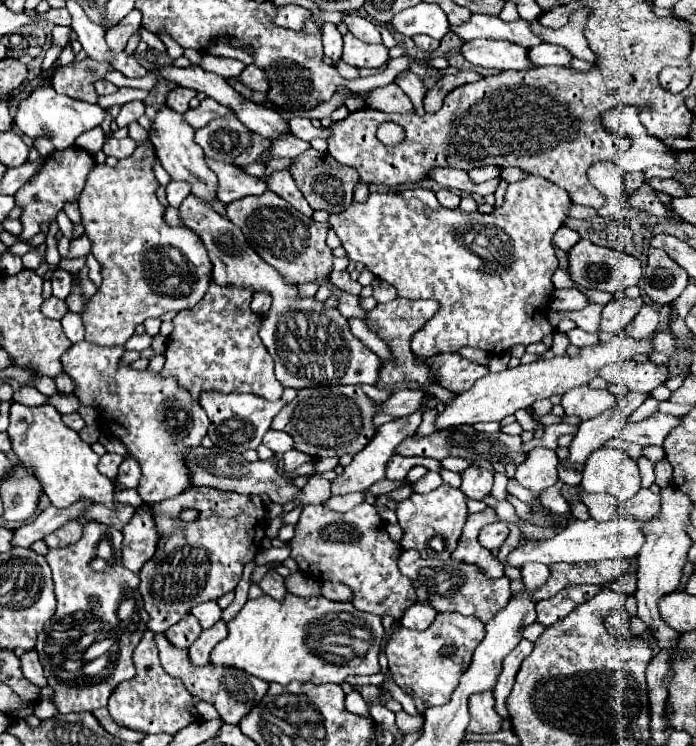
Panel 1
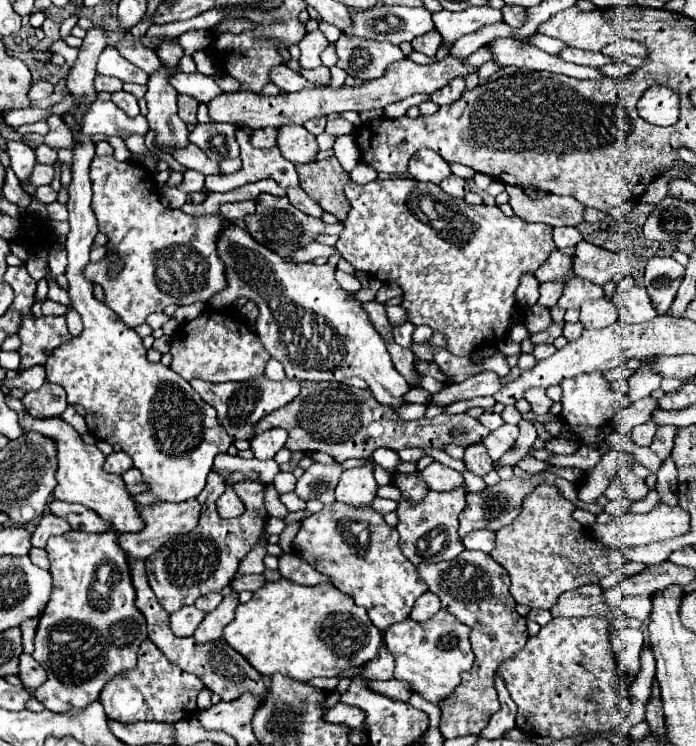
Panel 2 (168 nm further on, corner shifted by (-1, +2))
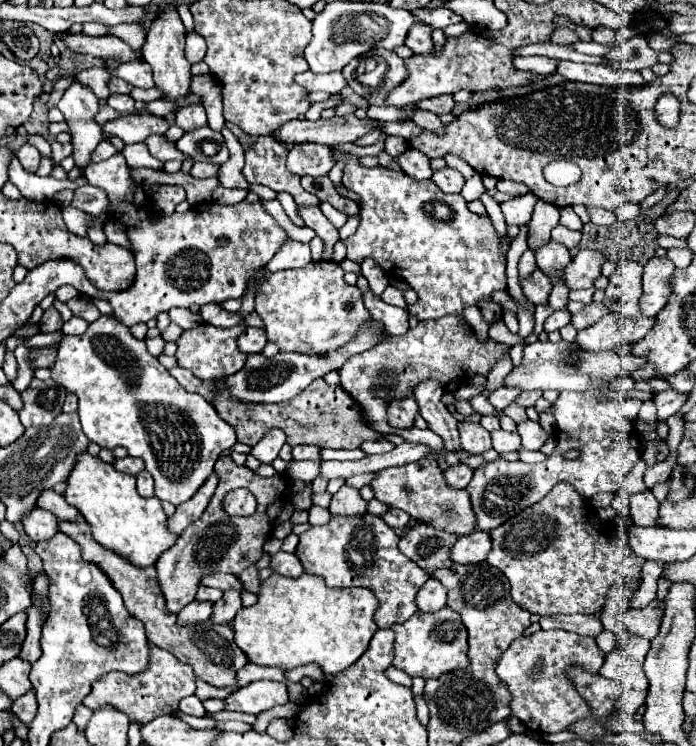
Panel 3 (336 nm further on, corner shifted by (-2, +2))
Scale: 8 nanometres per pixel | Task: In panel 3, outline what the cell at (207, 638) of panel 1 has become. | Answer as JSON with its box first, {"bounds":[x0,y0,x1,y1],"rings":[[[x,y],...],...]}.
{"bounds":[212,590,242,624],"rings":[[[226,590],[224,596],[214,604],[212,612],[212,622],[222,624],[222,622],[232,622],[236,612],[242,608],[242,598],[240,590]]]}

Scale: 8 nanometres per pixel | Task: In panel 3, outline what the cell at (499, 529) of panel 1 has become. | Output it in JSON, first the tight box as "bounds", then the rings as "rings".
{"bounds":[450,532,490,564],"rings":[[[474,532],[472,536],[458,538],[450,546],[450,558],[456,564],[480,564],[490,552],[490,536],[486,532]]]}

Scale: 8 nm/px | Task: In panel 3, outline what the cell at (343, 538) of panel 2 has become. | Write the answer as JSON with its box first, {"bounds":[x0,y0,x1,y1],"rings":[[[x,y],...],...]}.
{"bounds":[296,514,430,628],"rings":[[[372,514],[356,516],[356,518],[338,518],[324,526],[312,526],[304,534],[300,534],[300,544],[296,548],[296,556],[300,558],[306,572],[322,576],[328,586],[364,586],[372,590],[378,598],[380,608],[376,610],[378,628],[390,628],[392,624],[402,624],[412,614],[418,612],[416,592],[430,578],[418,564],[412,564],[400,550],[400,538],[394,530],[380,518]]]}

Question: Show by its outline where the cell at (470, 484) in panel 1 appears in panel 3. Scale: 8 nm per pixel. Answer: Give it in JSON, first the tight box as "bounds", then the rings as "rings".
{"bounds":[458,420,490,454],"rings":[[[460,420],[458,432],[460,432],[462,448],[466,452],[482,454],[486,448],[490,448],[490,432],[484,430],[480,424],[474,424],[474,422],[468,422],[468,420]]]}

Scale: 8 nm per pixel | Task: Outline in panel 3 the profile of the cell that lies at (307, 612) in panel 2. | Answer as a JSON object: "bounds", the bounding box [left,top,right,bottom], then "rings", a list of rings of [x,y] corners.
{"bounds":[232,572,378,674],"rings":[[[304,572],[298,578],[272,574],[258,594],[258,602],[242,608],[232,620],[236,644],[250,662],[258,666],[278,666],[290,670],[316,662],[324,674],[340,674],[352,666],[366,650],[378,630],[374,612],[376,596],[366,588],[328,588],[322,576]]]}

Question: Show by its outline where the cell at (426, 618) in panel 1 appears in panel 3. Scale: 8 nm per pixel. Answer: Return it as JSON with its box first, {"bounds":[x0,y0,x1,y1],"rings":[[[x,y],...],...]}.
{"bounds":[416,578,446,612],"rings":[[[428,578],[428,582],[416,594],[416,604],[418,604],[418,610],[422,610],[422,612],[436,612],[436,610],[444,608],[446,606],[446,588],[438,580]]]}

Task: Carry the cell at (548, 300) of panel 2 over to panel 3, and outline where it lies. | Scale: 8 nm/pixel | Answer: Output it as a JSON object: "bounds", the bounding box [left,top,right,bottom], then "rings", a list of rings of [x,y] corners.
{"bounds":[518,268,552,306],"rings":[[[538,268],[528,278],[518,278],[518,284],[520,284],[522,294],[526,296],[526,300],[536,304],[536,306],[544,304],[550,296],[550,290],[552,290],[552,284],[544,276],[544,272],[540,272]]]}

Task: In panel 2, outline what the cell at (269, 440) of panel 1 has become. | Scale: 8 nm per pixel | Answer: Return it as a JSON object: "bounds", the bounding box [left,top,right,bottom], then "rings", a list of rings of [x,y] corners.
{"bounds":[251,428,287,460],"rings":[[[281,428],[267,430],[267,432],[257,434],[255,440],[251,440],[251,450],[255,452],[255,458],[269,460],[285,446],[285,440],[287,440],[285,430],[281,430]]]}

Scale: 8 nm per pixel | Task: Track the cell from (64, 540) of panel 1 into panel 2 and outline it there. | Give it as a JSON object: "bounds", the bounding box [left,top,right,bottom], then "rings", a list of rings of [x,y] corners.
{"bounds":[31,514,71,548],"rings":[[[47,514],[47,516],[41,518],[37,530],[33,532],[31,544],[33,544],[33,546],[39,546],[39,548],[45,548],[47,540],[49,540],[51,536],[61,536],[61,534],[67,534],[69,530],[71,530],[71,526],[69,526],[67,520],[55,516],[55,514]]]}

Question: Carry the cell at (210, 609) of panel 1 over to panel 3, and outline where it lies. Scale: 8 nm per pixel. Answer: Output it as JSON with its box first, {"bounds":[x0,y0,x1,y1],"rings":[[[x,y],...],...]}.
{"bounds":[196,588,220,602],"rings":[[[198,588],[198,594],[196,594],[196,600],[208,600],[208,602],[216,602],[216,600],[220,600],[220,590],[218,588]]]}

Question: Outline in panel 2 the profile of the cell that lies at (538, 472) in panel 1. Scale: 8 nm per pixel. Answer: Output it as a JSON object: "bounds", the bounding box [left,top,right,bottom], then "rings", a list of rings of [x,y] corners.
{"bounds":[491,484,627,610],"rings":[[[543,484],[525,498],[517,518],[497,532],[497,546],[491,556],[509,572],[511,596],[517,604],[549,610],[563,592],[583,584],[597,584],[627,562],[621,550],[609,554],[601,548],[575,544],[575,532],[579,532],[581,524],[573,520],[573,510],[575,506],[561,498],[557,488]]]}

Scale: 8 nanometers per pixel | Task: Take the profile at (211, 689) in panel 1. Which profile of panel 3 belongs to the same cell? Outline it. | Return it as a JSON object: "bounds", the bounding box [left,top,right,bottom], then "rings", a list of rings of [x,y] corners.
{"bounds":[58,516,248,686],"rings":[[[82,516],[80,520],[74,520],[74,522],[60,520],[58,530],[70,536],[72,540],[76,540],[82,548],[82,558],[86,562],[96,564],[110,578],[112,586],[120,592],[130,616],[144,622],[146,636],[154,646],[160,646],[162,650],[168,650],[170,654],[174,654],[180,662],[190,664],[194,674],[212,686],[232,686],[236,682],[236,670],[240,670],[248,662],[248,658],[236,646],[234,630],[230,624],[214,624],[212,620],[206,620],[198,624],[180,626],[176,622],[176,614],[168,612],[166,608],[166,600],[158,584],[156,568],[144,568],[144,572],[140,572],[138,568],[132,568],[128,560],[124,560],[122,556],[116,556],[116,552],[108,552],[108,548],[100,548],[100,544],[92,540],[92,532],[88,532],[88,524],[84,524]]]}

